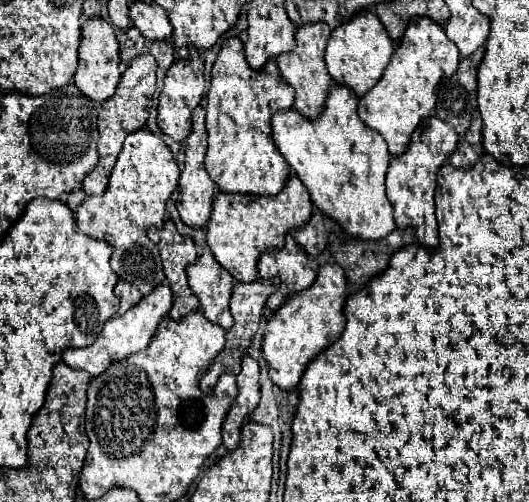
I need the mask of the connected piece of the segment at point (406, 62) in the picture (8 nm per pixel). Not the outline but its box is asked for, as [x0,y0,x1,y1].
[359,16,457,156]

